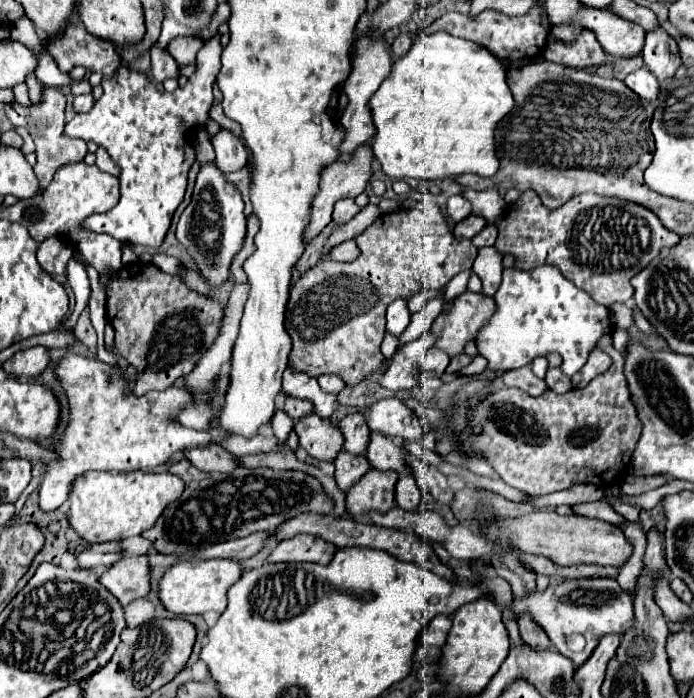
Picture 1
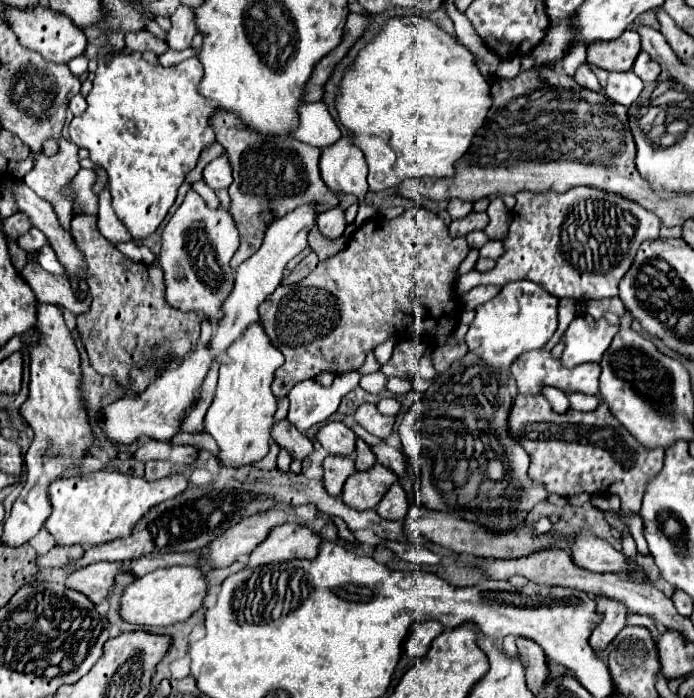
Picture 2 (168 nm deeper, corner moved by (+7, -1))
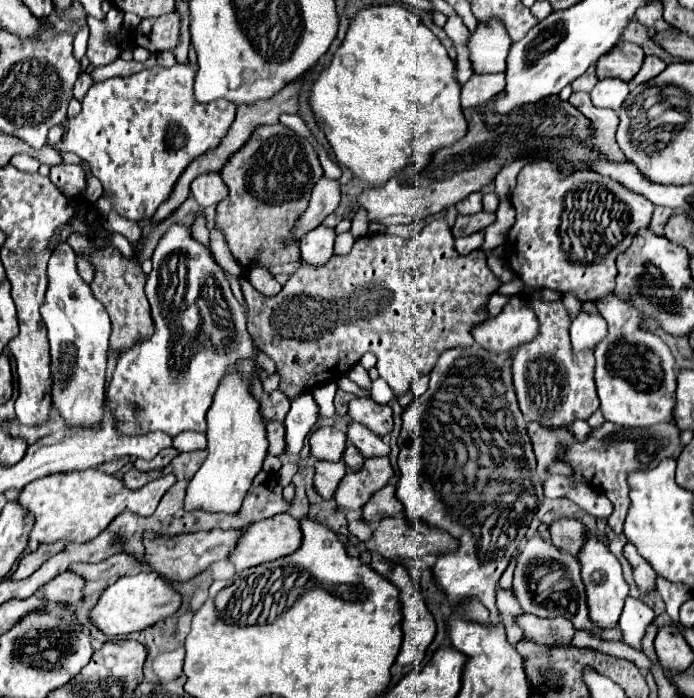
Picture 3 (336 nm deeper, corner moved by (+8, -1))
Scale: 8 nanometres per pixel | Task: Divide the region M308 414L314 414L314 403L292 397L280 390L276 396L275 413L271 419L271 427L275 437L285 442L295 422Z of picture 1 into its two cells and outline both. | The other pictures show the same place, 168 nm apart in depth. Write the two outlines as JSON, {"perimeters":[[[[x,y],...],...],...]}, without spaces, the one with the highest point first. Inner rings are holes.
{"perimeters":[[[[280,390],[275,400],[275,413],[271,419],[272,429],[278,440],[285,442],[288,439],[290,430],[294,427],[296,420],[292,419],[285,410],[285,401],[291,397],[288,393]]],[[[291,396],[285,401],[285,410],[292,419],[297,421],[308,414],[314,414],[314,403]]]]}

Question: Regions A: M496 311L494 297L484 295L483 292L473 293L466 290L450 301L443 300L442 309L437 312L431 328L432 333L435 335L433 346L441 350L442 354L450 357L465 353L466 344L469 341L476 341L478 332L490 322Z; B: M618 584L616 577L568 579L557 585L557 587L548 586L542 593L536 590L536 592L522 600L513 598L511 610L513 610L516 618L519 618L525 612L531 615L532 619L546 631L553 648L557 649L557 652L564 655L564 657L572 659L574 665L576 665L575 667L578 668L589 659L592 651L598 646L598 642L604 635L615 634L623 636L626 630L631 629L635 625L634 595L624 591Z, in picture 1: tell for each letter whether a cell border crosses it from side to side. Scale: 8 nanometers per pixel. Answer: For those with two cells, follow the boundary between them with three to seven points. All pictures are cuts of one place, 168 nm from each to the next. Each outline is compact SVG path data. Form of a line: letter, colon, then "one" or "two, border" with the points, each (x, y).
A: one
B: one

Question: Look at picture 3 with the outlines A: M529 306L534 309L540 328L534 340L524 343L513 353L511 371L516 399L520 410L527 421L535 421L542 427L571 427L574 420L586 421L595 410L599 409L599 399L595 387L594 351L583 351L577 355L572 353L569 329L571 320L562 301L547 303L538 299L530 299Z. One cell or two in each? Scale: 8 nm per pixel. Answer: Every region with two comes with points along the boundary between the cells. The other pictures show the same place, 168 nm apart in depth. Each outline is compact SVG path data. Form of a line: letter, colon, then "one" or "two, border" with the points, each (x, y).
A: one

